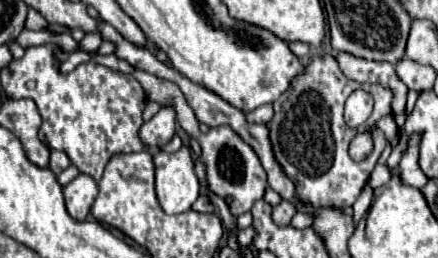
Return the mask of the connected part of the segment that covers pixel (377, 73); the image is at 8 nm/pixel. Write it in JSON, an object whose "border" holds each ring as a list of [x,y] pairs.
{"border":[[[337,52],[337,62],[347,78],[359,84],[369,82],[369,84],[379,84],[393,90],[393,114],[399,114],[401,110],[405,110],[407,86],[397,78],[393,64],[365,60],[353,54],[345,54],[345,52]]]}

